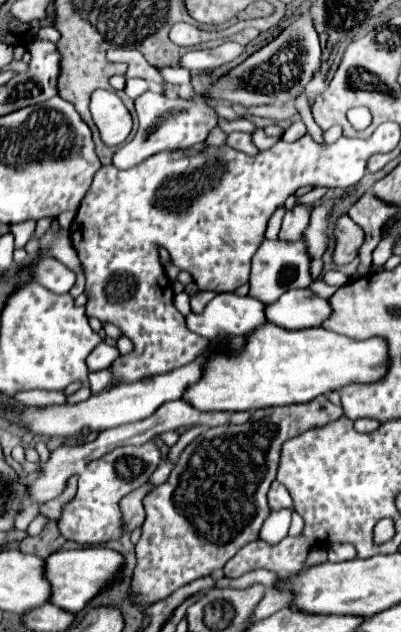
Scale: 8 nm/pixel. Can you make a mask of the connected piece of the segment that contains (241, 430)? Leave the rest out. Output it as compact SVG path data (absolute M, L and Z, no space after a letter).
M318 397L316 401L308 401L304 405L286 405L268 411L256 411L252 415L252 421L244 425L212 427L200 433L182 451L168 481L152 489L152 493L144 497L146 521L142 525L142 537L136 545L138 565L132 579L132 591L140 593L138 601L156 603L174 593L178 587L212 575L216 569L222 569L226 561L230 561L244 545L256 541L262 523L270 515L266 493L270 489L270 483L276 479L282 443L304 433L310 427L326 425L338 419L340 413L342 407L330 403L326 397Z

